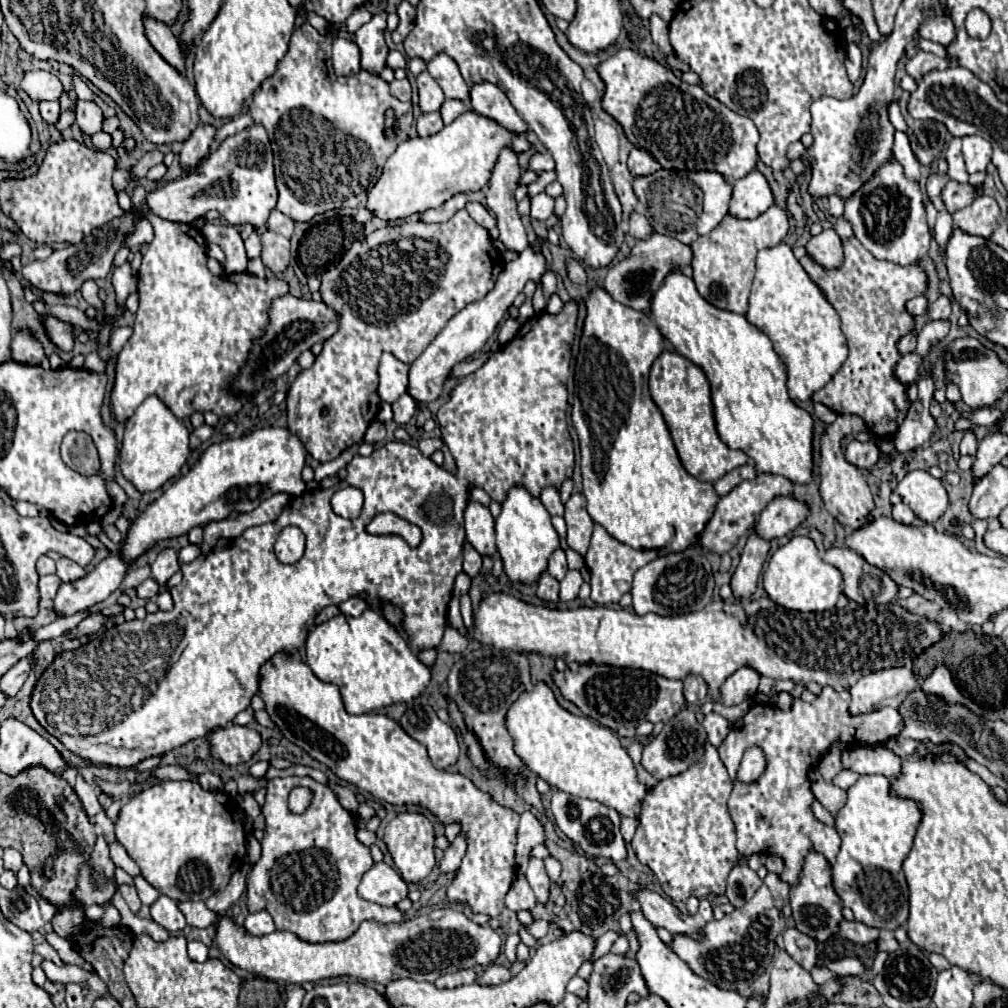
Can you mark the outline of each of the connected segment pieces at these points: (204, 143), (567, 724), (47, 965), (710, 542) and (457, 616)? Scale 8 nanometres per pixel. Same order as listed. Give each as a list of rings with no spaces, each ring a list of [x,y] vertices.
[[[201,124],[191,134],[191,138],[183,144],[183,150],[179,152],[179,164],[181,164],[183,170],[191,170],[201,162],[201,158],[209,150],[209,144],[211,144],[213,136],[215,136],[215,128],[213,126],[205,126],[205,124]]]
[[[539,682],[533,692],[523,692],[519,700],[509,708],[507,712],[507,730],[515,738],[515,752],[517,756],[527,764],[531,772],[535,772],[539,778],[549,782],[561,792],[579,796],[579,798],[589,798],[597,800],[609,808],[615,808],[621,816],[637,816],[641,810],[641,802],[647,794],[647,786],[643,786],[637,778],[637,768],[633,760],[629,758],[627,750],[621,746],[619,738],[609,730],[601,728],[597,722],[585,718],[585,716],[575,716],[563,710],[551,688],[543,682]]]
[[[43,962],[41,968],[45,970],[47,978],[53,980],[53,982],[61,982],[61,984],[69,984],[69,982],[75,982],[75,984],[85,984],[87,982],[87,972],[81,970],[79,966],[69,966],[69,964],[63,964],[61,968],[55,966],[53,962]]]
[[[757,474],[757,478],[753,478],[753,480],[743,480],[727,496],[719,498],[715,514],[709,520],[707,528],[703,530],[703,534],[699,538],[699,548],[701,550],[711,550],[711,552],[717,552],[717,554],[729,552],[735,546],[737,538],[747,534],[753,528],[753,524],[757,522],[759,514],[765,510],[765,506],[773,498],[777,498],[777,496],[791,496],[791,494],[793,494],[793,484],[787,478],[783,478],[783,476]]]
[[[453,595],[451,600],[449,601],[447,618],[448,618],[448,622],[452,627],[457,629],[461,633],[465,633],[466,630],[460,612],[460,602],[457,596]]]

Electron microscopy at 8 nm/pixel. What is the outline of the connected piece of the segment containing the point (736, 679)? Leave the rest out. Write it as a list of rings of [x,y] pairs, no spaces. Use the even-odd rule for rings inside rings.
[[[741,668],[735,674],[731,674],[721,686],[721,704],[733,706],[747,698],[753,698],[757,694],[757,686],[759,686],[759,674],[751,668]]]

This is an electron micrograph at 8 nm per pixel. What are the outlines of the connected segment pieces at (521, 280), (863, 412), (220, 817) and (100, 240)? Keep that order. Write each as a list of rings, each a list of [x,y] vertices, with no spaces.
[[[531,246],[527,250],[523,250],[513,262],[507,262],[503,272],[499,274],[493,290],[489,290],[489,294],[469,306],[465,306],[457,316],[453,316],[449,320],[449,324],[441,330],[441,334],[429,344],[429,348],[411,364],[411,372],[409,372],[409,394],[417,400],[417,402],[433,402],[441,396],[443,392],[443,384],[449,378],[451,368],[461,362],[461,360],[469,360],[475,352],[479,352],[485,342],[495,334],[499,322],[503,320],[505,312],[509,310],[509,306],[513,304],[515,296],[519,292],[523,292],[523,286],[533,280],[537,284],[537,312],[545,310],[547,306],[547,298],[543,296],[541,290],[541,276],[547,272],[547,262],[545,256],[541,252],[535,252]]]
[[[853,236],[843,242],[845,264],[839,270],[825,270],[809,256],[799,262],[809,278],[821,288],[829,304],[841,318],[841,330],[849,344],[849,356],[827,386],[813,394],[813,402],[821,402],[837,414],[861,416],[869,432],[879,440],[893,438],[907,414],[907,386],[895,378],[895,364],[901,354],[897,340],[913,328],[913,316],[905,310],[905,302],[925,292],[925,272],[919,264],[899,266],[881,262]]]
[[[191,780],[159,782],[129,798],[121,806],[119,818],[115,820],[115,836],[127,854],[139,864],[143,878],[153,888],[157,888],[159,894],[165,894],[177,902],[205,902],[211,894],[223,890],[229,884],[233,872],[239,870],[241,860],[245,858],[243,826],[235,824],[217,792],[207,792]]]
[[[127,212],[123,218],[115,218],[109,224],[105,224],[101,230],[93,230],[83,242],[75,246],[67,246],[63,250],[55,250],[47,260],[35,260],[21,268],[21,274],[39,290],[45,292],[57,292],[57,294],[73,294],[75,290],[81,288],[85,280],[97,280],[105,278],[107,272],[113,266],[113,256],[115,252],[123,246],[123,236],[133,230],[135,218],[131,212]]]

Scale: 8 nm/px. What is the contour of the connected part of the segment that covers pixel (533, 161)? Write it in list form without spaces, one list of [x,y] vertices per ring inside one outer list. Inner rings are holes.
[[[535,152],[535,154],[529,158],[529,170],[533,170],[535,174],[539,174],[539,172],[543,172],[543,170],[553,170],[553,168],[555,168],[555,162],[553,162],[553,158],[551,158],[549,152],[545,152],[545,154]]]

